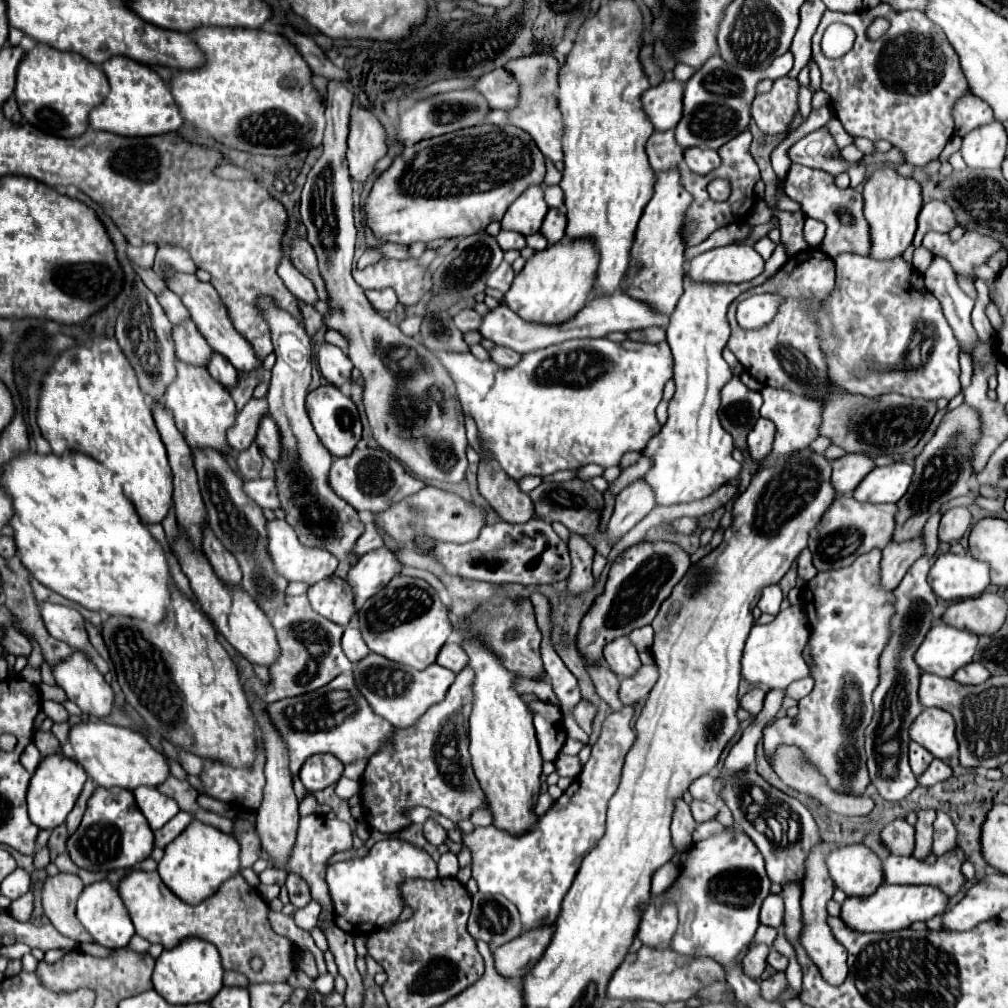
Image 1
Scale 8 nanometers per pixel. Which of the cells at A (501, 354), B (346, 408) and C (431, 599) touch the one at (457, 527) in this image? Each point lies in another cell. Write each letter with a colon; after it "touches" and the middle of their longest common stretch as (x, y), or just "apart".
A: apart
B: apart
C: apart

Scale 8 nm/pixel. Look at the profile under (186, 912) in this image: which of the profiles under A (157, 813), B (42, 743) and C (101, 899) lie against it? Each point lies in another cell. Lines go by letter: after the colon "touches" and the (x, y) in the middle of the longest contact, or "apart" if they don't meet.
A: apart
B: apart
C: touches (126, 909)

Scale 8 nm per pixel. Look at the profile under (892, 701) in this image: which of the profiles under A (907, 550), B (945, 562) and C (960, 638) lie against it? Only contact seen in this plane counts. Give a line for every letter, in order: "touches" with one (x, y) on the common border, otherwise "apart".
A: touches (908, 569)
B: touches (928, 581)
C: touches (918, 648)

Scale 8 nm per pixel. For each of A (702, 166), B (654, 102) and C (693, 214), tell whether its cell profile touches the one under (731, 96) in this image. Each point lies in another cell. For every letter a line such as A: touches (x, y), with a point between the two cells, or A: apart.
A: touches (702, 146)
B: touches (682, 107)
C: touches (732, 138)

